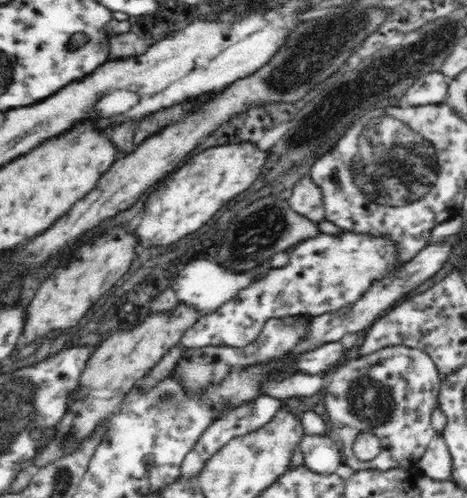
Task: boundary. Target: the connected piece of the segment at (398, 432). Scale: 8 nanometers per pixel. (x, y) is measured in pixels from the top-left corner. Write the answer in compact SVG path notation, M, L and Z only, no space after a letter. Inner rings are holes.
M390 345L378 349L366 356L355 356L330 374L332 380L326 388L325 410L332 424L332 432L338 434L342 442L342 454L346 466L355 471L366 469L392 470L392 468L407 469L415 467L420 457L426 452L427 446L436 434L431 423L432 412L438 404L441 378L438 375L437 365L422 349ZM360 432L371 432L381 442L380 454L374 460L360 460L353 453L353 442Z

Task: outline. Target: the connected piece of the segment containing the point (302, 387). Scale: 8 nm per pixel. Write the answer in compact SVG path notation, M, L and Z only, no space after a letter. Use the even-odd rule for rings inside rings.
M302 372L298 375L282 376L270 379L262 387L262 394L272 398L285 399L292 396L310 398L325 384L325 376L314 376Z

